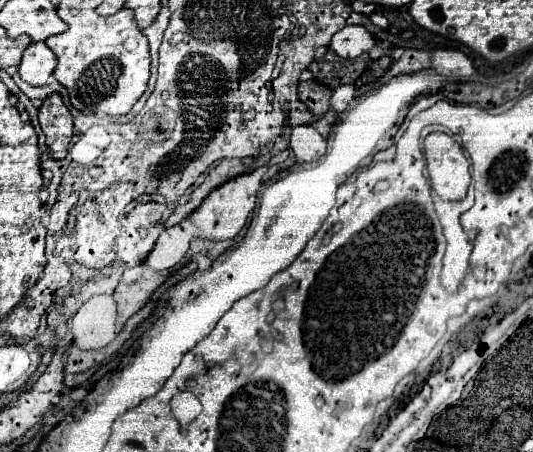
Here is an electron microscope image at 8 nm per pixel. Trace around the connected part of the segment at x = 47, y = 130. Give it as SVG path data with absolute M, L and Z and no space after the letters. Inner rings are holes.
M52 93L40 107L40 127L54 159L64 159L72 139L72 115L58 93Z

